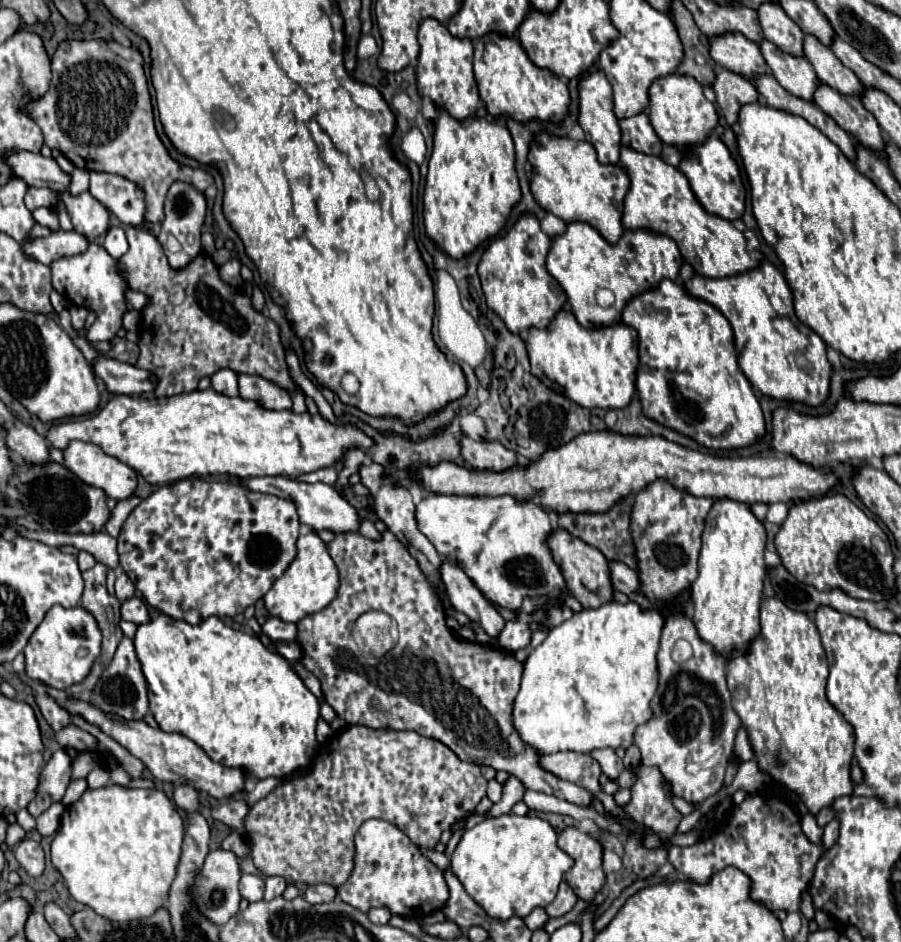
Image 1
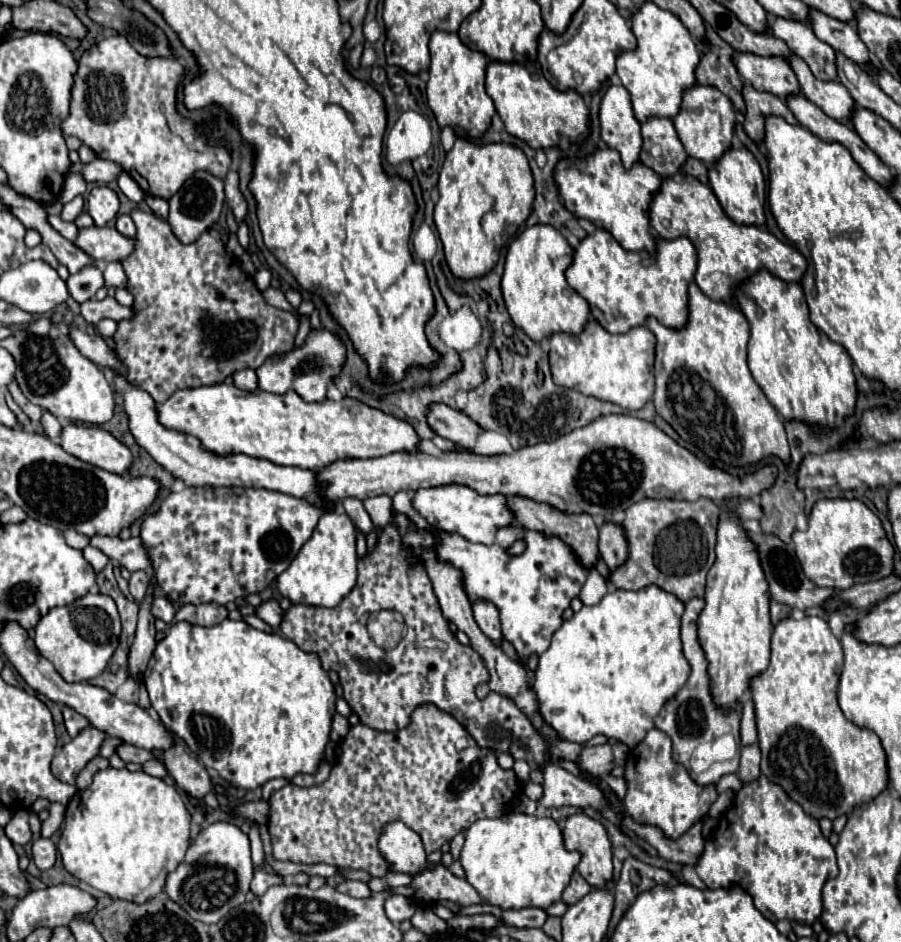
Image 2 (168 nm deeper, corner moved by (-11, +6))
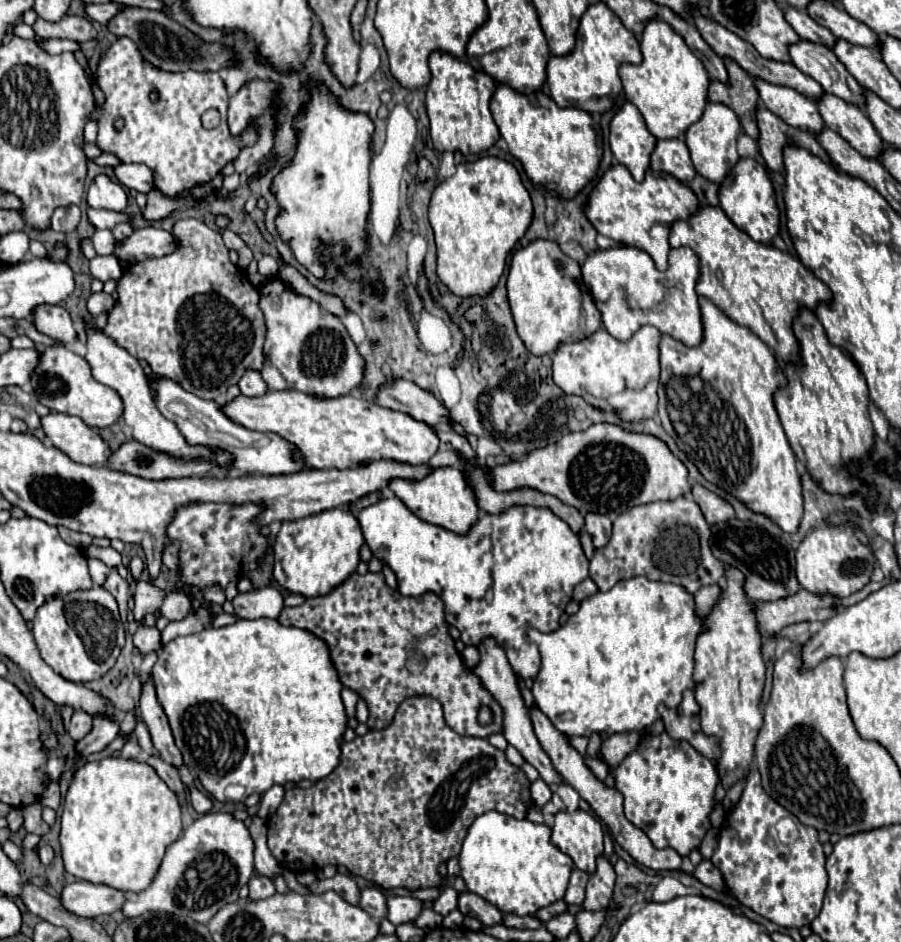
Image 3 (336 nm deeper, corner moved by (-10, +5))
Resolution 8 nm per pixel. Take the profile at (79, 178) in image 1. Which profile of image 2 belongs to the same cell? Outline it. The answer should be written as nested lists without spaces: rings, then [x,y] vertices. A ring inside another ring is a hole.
[[[80,195],[74,197],[72,201],[68,201],[68,203],[62,207],[62,213],[60,213],[62,221],[74,221],[74,219],[82,213],[82,207],[84,207],[84,201],[82,201]]]

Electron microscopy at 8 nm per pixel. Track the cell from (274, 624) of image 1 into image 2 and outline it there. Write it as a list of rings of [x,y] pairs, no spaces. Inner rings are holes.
[[[268,599],[268,601],[262,601],[262,603],[256,607],[256,615],[258,615],[262,621],[266,621],[272,629],[278,629],[284,611],[280,609],[280,603],[278,603],[276,599]]]

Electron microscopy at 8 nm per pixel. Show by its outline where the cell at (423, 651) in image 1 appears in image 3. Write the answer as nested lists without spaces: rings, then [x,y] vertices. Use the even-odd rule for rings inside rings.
[[[367,572],[367,574],[351,574],[341,586],[331,590],[327,596],[307,598],[301,606],[283,608],[277,618],[283,626],[295,626],[315,634],[329,646],[331,662],[339,674],[343,686],[351,688],[367,702],[369,720],[367,726],[373,730],[383,730],[393,722],[397,706],[409,696],[433,696],[441,702],[447,724],[461,736],[489,738],[491,734],[503,734],[503,708],[493,698],[489,690],[481,684],[473,670],[469,670],[455,650],[455,640],[447,632],[445,622],[445,604],[435,592],[425,592],[421,596],[403,596],[401,592],[387,586],[385,576]],[[489,704],[493,714],[497,716],[497,726],[481,726],[477,722],[479,706]]]

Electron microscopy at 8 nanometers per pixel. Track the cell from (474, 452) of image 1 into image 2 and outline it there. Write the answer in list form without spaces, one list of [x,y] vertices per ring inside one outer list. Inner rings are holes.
[[[444,403],[430,405],[426,421],[434,433],[462,445],[464,449],[472,449],[476,445],[478,433],[482,433],[482,429],[468,415]]]

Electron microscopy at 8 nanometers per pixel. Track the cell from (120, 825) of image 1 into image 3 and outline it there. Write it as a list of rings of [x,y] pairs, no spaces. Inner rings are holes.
[[[115,756],[87,762],[75,772],[65,796],[59,836],[63,864],[79,880],[143,892],[181,830],[179,800],[149,764]]]

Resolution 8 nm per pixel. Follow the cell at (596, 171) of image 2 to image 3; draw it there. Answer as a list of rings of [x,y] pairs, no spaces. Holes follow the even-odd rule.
[[[615,164],[603,172],[599,182],[593,186],[587,204],[583,208],[587,220],[595,230],[615,242],[645,250],[657,270],[665,270],[669,254],[669,226],[677,218],[689,218],[699,208],[697,196],[689,186],[675,180],[669,174],[657,174],[647,170],[643,182],[635,182],[623,164]]]

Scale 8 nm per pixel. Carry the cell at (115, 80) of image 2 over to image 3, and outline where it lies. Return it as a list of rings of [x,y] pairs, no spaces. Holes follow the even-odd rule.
[[[119,38],[115,44],[107,48],[107,52],[101,56],[95,72],[95,86],[105,94],[105,102],[101,106],[95,106],[89,114],[89,120],[95,120],[99,126],[97,134],[97,146],[101,152],[115,154],[121,162],[137,162],[145,164],[153,172],[153,184],[157,184],[157,190],[165,196],[177,196],[185,190],[191,190],[197,182],[205,182],[221,172],[221,168],[227,162],[233,162],[241,150],[241,146],[251,146],[255,132],[249,128],[241,136],[231,136],[227,128],[227,104],[229,96],[225,90],[225,82],[217,72],[197,72],[197,70],[185,70],[185,72],[165,72],[157,70],[155,66],[149,66],[147,62],[141,62],[141,54],[133,40]],[[151,92],[157,92],[157,100],[153,102],[149,98]],[[207,108],[217,108],[221,112],[221,124],[213,130],[205,130],[201,126],[201,114]],[[123,118],[123,128],[115,128],[115,120]]]

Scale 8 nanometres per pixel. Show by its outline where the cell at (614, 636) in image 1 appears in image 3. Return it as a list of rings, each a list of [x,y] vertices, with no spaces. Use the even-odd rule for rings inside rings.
[[[645,576],[621,580],[611,590],[597,592],[597,594],[585,598],[579,604],[579,610],[573,616],[569,616],[569,620],[561,628],[557,628],[555,632],[549,632],[549,634],[543,634],[543,632],[537,632],[537,630],[527,632],[527,638],[531,642],[535,642],[539,646],[539,652],[541,652],[541,670],[535,676],[535,684],[531,688],[535,704],[553,722],[553,726],[567,736],[591,736],[595,732],[597,734],[645,732],[659,718],[659,712],[657,712],[659,704],[673,708],[681,702],[683,690],[693,688],[693,678],[691,678],[691,674],[693,674],[693,650],[695,650],[695,640],[701,632],[701,626],[703,626],[703,620],[699,616],[695,616],[693,596],[687,590],[681,590],[681,586],[673,586],[673,584],[665,584],[665,582],[653,582],[653,580],[647,580]]]

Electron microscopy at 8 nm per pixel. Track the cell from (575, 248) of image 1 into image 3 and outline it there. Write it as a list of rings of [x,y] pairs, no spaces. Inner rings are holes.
[[[633,246],[593,250],[581,264],[583,286],[593,296],[605,330],[617,340],[629,340],[641,326],[649,324],[687,346],[697,346],[703,330],[695,294],[697,274],[699,258],[687,246],[671,248],[669,266],[665,272],[655,268],[647,252]]]

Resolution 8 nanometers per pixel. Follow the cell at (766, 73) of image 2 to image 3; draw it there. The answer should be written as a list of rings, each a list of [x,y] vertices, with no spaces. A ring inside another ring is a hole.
[[[753,78],[753,82],[763,106],[769,106],[769,110],[773,110],[773,114],[777,114],[779,118],[785,118],[789,126],[797,126],[813,134],[823,128],[823,120],[819,116],[815,102],[803,96],[801,92],[789,86],[769,84],[761,78]]]

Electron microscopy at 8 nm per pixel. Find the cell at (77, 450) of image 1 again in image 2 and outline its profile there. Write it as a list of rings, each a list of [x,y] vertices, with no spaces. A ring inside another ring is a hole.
[[[68,423],[62,427],[60,445],[74,457],[118,475],[132,465],[130,449],[100,427]]]

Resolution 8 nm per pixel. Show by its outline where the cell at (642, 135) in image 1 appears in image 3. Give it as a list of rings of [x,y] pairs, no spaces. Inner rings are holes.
[[[681,138],[657,140],[655,150],[651,154],[651,170],[671,174],[679,182],[693,180],[695,176],[695,168],[691,164],[689,150]]]

